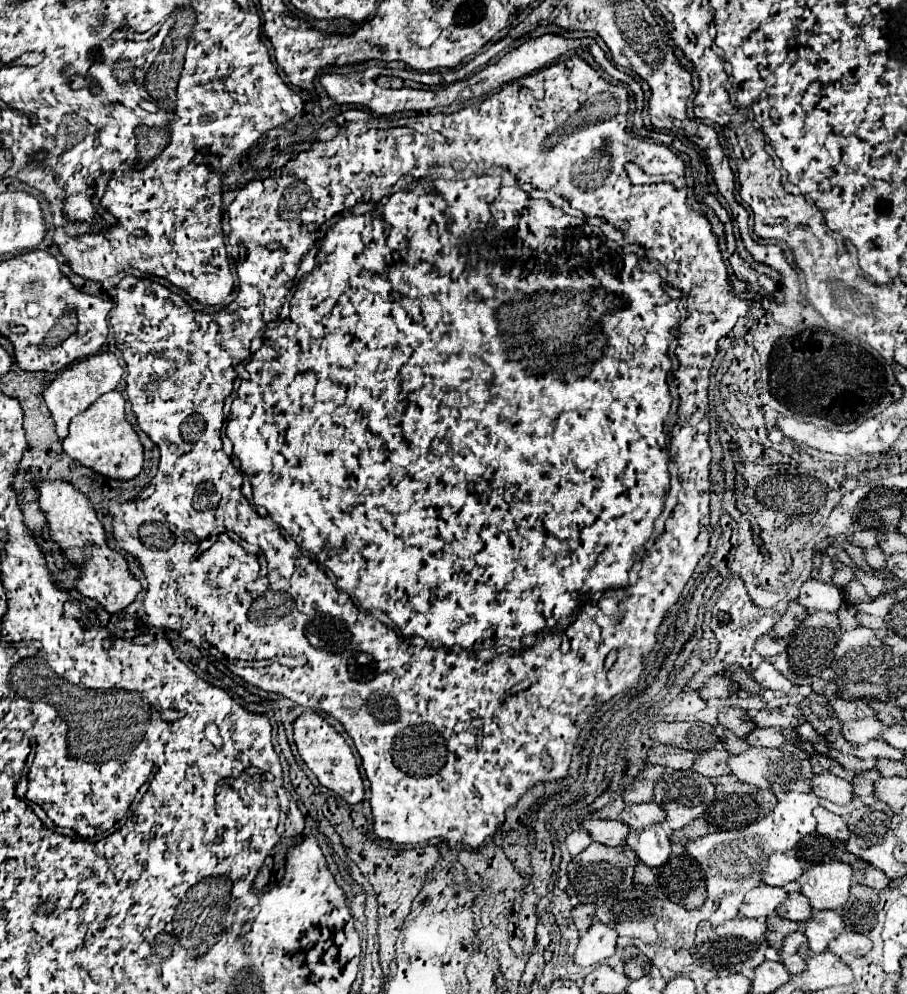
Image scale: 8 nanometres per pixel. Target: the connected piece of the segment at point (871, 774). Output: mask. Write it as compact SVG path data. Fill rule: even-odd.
M869 770L865 774L857 774L857 778L853 780L853 790L857 796L869 796L875 794L875 782L881 778L881 774L877 770Z

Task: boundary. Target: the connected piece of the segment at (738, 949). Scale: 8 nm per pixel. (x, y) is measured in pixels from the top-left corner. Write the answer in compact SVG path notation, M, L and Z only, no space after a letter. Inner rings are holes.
M735 918L721 926L711 926L709 922L701 922L697 928L697 938L693 946L693 958L707 970L715 972L745 972L753 970L765 962L767 944L767 924L751 918Z

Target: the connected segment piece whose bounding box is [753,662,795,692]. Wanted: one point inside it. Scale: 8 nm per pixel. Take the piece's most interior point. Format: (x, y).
(766, 674)

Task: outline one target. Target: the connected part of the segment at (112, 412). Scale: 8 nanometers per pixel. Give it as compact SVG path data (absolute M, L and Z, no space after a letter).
M113 390L103 394L83 414L75 416L69 424L69 436L63 440L63 450L73 460L107 478L135 478L143 466L143 446L137 438L137 432L125 418L125 398L121 392Z

